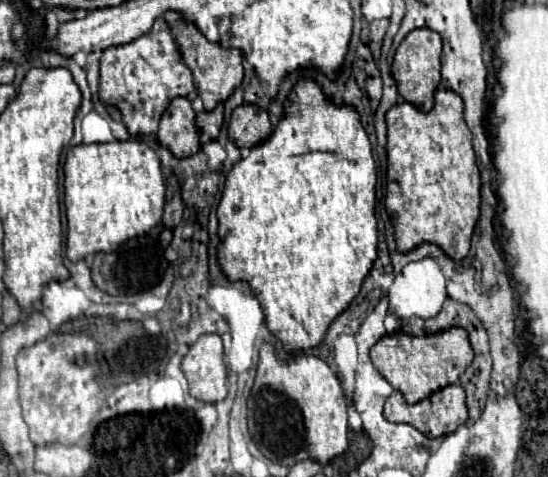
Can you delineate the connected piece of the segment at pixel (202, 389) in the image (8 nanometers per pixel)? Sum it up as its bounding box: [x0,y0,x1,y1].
[181,333,227,403]

